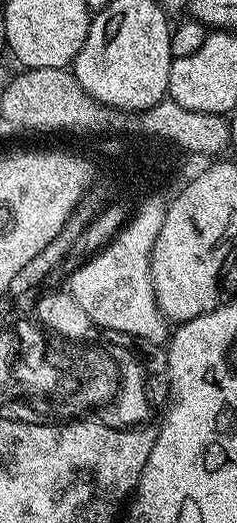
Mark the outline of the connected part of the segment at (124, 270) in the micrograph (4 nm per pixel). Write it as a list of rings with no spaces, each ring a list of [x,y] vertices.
[[[147,200],[135,209],[131,219],[103,249],[72,272],[66,288],[74,302],[78,302],[105,333],[121,332],[148,344],[164,346],[170,339],[170,324],[154,298],[152,247],[158,238],[158,230],[162,230],[166,204],[165,201]]]

